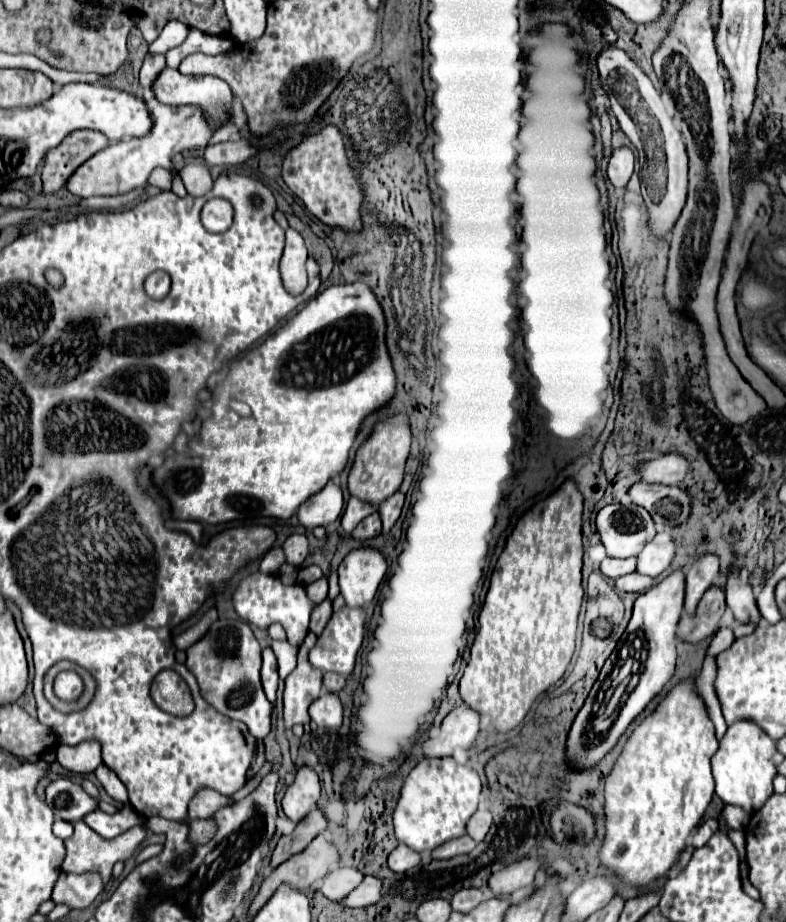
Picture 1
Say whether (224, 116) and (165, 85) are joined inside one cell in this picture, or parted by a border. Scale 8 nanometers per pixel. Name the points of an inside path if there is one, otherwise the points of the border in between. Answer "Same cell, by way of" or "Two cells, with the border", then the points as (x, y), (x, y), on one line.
Same cell, by way of (180, 81)

